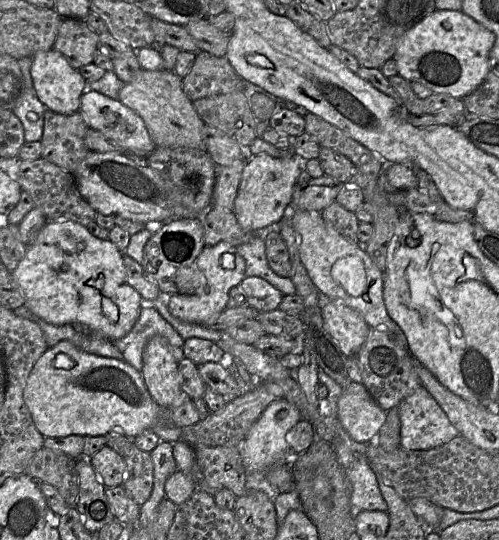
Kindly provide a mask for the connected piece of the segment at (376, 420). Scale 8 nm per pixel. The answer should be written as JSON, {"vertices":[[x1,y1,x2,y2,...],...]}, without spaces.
{"vertices":[[352,381,341,393,337,418,342,428,357,442,375,439,386,420,382,409,362,383]]}

